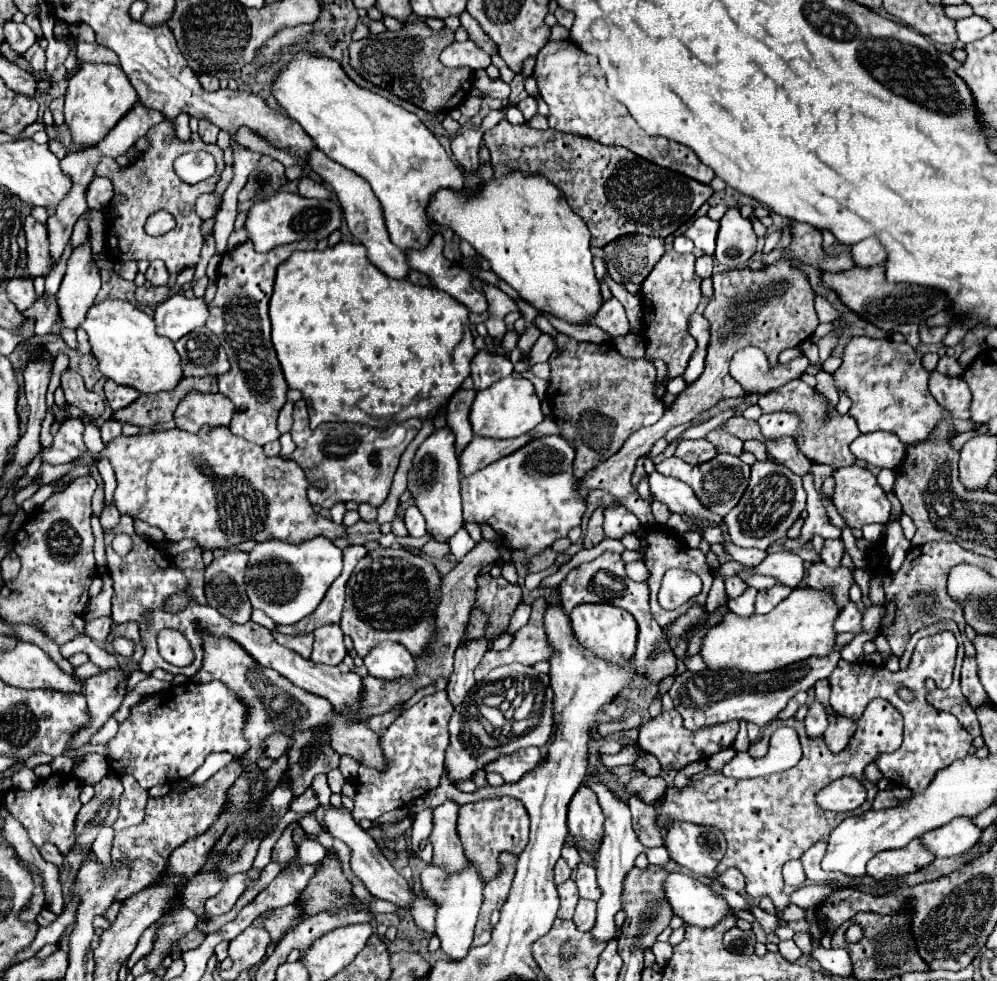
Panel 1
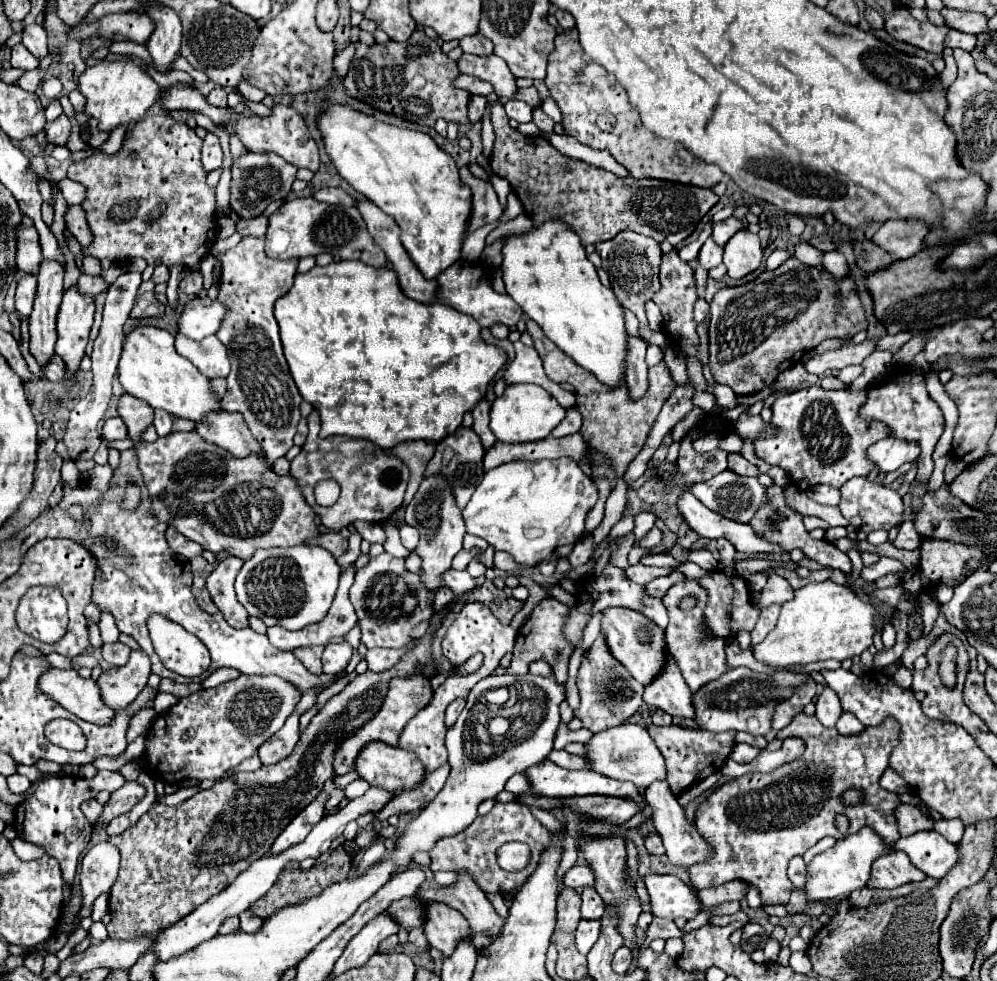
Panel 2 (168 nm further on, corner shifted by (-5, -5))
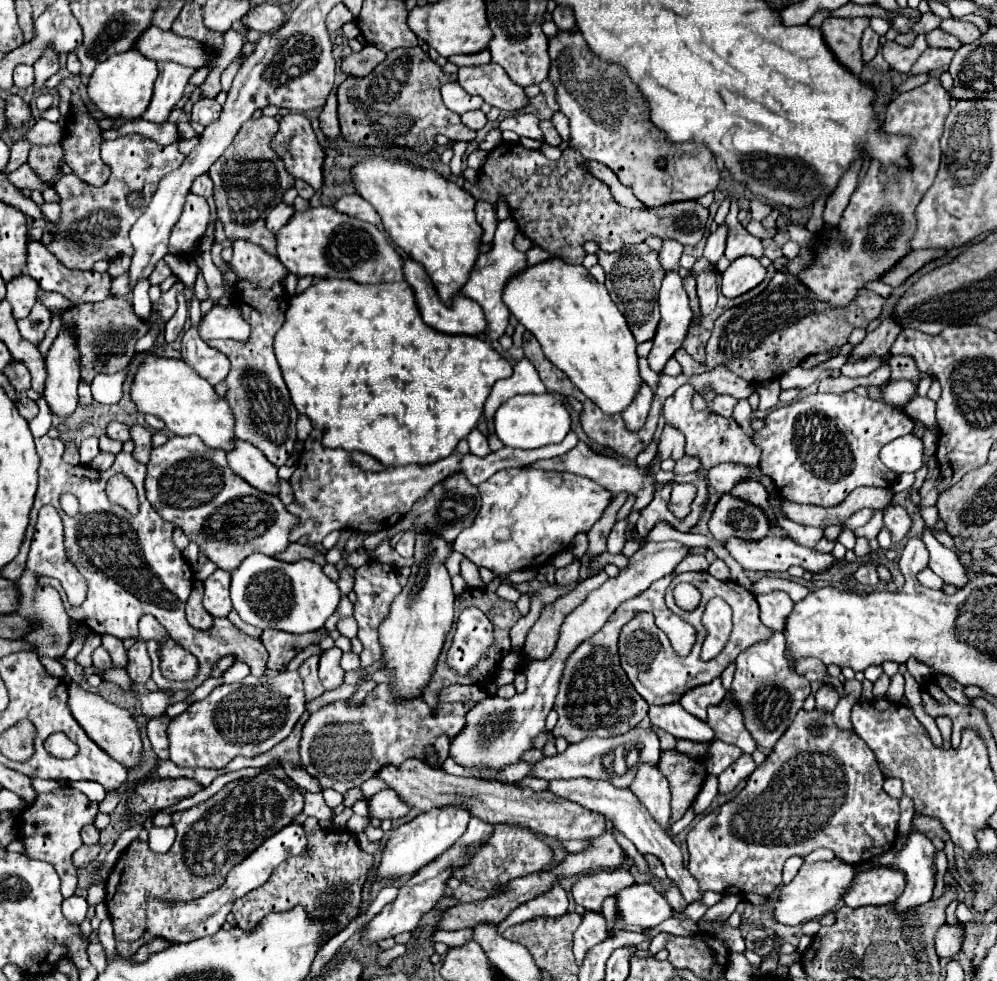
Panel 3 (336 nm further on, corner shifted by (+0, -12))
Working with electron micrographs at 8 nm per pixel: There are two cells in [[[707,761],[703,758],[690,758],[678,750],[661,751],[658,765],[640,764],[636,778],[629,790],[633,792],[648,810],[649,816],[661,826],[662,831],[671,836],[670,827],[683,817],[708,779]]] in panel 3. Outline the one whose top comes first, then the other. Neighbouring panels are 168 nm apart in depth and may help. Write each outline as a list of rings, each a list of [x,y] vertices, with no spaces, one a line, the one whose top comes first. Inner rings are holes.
[[[678,750],[661,751],[658,770],[669,782],[671,793],[671,820],[677,822],[696,798],[708,779],[707,761],[690,758]]]
[[[640,764],[631,792],[648,810],[649,816],[661,826],[662,831],[671,836],[671,793],[669,782],[657,765]]]

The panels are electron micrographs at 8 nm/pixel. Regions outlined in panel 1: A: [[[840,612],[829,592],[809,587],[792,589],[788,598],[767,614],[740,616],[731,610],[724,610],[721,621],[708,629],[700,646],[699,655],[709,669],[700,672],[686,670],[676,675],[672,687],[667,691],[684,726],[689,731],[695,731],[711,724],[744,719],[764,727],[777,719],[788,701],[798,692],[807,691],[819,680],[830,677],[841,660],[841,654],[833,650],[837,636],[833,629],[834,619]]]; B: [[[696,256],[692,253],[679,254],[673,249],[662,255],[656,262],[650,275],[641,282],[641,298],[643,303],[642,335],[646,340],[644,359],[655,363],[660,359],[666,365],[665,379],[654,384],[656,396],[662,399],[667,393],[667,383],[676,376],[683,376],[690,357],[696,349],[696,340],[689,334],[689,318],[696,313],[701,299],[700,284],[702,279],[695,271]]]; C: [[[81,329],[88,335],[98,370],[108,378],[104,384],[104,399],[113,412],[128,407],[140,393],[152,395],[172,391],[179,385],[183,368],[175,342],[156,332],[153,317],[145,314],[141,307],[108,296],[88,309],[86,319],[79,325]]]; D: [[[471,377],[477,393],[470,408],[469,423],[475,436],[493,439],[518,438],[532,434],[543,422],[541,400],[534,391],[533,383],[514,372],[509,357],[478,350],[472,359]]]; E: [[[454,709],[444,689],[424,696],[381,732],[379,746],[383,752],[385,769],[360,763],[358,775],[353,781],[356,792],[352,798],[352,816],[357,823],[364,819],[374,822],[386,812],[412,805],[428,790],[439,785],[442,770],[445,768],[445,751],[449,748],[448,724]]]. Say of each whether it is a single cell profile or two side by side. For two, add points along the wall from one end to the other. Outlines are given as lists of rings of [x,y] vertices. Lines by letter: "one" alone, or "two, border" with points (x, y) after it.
A: two, border (833, 650), (760, 673), (739, 671), (734, 668), (708, 669)
B: one
C: two, border (108, 379), (134, 387), (141, 392)
D: two, border (514, 373), (502, 377), (489, 386), (477, 391)
E: one

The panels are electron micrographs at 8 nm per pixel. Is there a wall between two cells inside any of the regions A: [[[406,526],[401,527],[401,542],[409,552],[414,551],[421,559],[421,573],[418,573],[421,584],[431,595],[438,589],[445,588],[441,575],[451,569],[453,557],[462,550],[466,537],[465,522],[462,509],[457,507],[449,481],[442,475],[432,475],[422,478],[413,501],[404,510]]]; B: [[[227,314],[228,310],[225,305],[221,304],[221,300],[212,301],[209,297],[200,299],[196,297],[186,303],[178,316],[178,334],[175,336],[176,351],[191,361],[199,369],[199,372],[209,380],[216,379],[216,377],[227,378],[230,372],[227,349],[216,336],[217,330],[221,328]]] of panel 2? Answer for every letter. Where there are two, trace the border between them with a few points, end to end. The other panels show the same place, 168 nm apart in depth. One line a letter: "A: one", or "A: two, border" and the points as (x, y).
A: two, border (406, 526), (412, 526), (418, 533), (419, 539), (414, 550)
B: two, border (178, 334), (181, 333), (196, 340), (210, 334), (215, 335)

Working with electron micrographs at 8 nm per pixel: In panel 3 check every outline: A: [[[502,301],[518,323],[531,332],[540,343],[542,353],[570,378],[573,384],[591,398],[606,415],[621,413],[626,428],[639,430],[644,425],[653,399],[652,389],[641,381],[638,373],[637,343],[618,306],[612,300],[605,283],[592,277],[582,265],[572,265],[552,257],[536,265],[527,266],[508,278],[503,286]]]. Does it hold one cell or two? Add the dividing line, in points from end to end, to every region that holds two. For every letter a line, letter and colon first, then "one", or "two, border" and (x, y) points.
A: two, border (641, 381), (635, 395), (621, 413)

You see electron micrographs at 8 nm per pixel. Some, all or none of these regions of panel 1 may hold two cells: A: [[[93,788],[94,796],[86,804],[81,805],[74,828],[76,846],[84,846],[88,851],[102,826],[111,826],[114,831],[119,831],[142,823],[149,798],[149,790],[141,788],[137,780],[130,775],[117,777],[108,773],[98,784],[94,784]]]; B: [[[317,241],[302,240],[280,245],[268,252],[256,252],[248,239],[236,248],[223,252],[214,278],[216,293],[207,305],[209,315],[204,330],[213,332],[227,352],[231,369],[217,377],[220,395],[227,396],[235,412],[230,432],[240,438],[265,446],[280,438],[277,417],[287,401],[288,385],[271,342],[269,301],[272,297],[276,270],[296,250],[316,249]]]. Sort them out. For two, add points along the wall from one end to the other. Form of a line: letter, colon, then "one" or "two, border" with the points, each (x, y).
A: two, border (119, 777), (122, 790), (118, 798), (118, 812), (111, 824), (112, 826)
B: one

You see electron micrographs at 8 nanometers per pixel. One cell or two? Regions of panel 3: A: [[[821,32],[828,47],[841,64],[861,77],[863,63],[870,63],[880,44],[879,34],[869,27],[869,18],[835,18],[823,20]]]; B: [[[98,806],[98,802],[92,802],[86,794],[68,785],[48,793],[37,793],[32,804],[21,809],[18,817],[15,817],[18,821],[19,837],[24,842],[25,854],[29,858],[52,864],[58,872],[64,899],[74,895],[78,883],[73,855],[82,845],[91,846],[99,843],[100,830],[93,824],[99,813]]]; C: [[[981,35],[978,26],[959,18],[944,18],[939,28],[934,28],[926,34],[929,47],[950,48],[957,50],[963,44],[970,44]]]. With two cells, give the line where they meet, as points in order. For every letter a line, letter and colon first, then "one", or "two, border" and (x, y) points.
A: two, border (868, 27), (860, 36), (860, 50), (863, 62)
B: two, border (92, 824), (85, 825), (80, 831), (80, 837), (85, 844)
C: two, border (939, 28), (941, 27), (951, 32), (959, 39), (962, 45)

